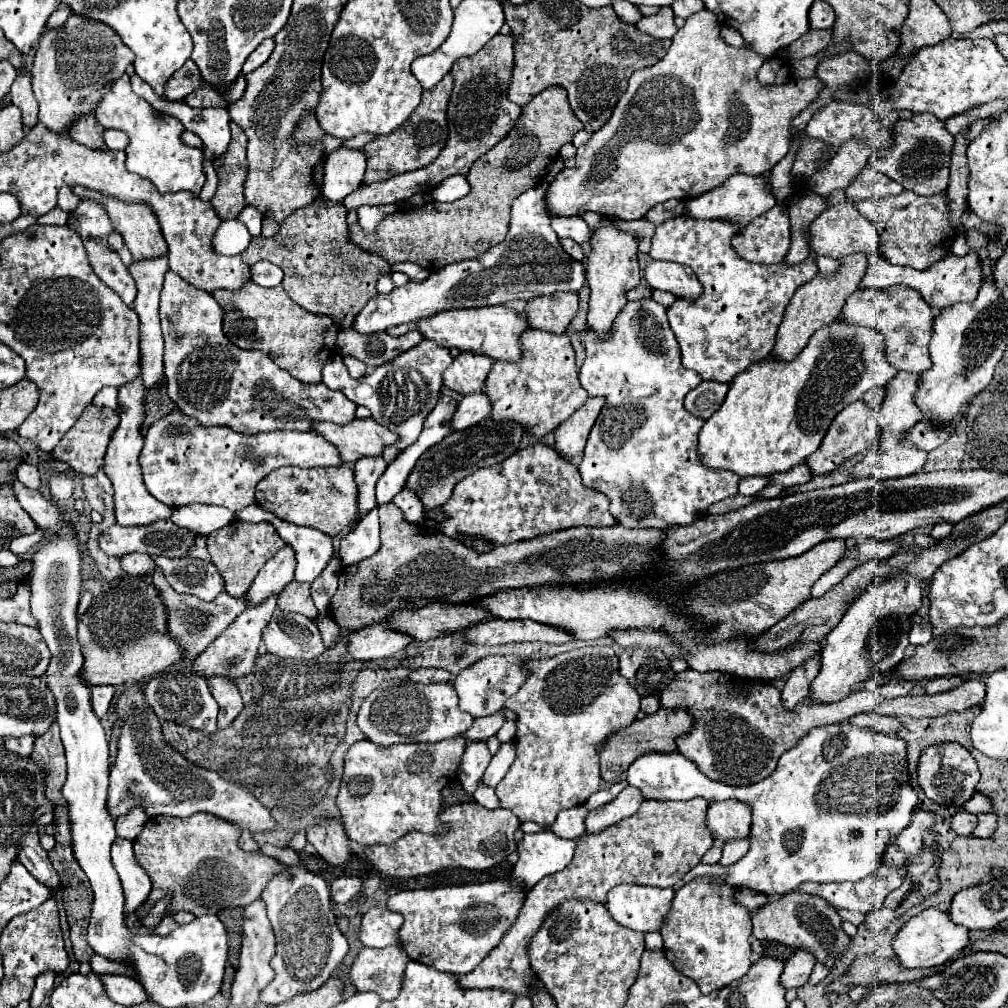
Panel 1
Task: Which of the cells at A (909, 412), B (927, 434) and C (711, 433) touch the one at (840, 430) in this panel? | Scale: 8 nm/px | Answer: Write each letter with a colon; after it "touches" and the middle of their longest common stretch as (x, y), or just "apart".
A: touches (879, 427)
B: apart
C: touches (829, 427)

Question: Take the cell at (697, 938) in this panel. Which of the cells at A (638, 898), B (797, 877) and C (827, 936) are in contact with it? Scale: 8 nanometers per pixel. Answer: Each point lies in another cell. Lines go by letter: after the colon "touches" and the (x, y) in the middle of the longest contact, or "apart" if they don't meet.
A: touches (668, 911)
B: touches (710, 877)
C: touches (751, 924)

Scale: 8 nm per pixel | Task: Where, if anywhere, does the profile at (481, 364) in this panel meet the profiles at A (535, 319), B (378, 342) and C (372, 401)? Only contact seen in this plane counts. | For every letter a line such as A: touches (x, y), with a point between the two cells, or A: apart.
A: apart
B: apart
C: touches (443, 372)

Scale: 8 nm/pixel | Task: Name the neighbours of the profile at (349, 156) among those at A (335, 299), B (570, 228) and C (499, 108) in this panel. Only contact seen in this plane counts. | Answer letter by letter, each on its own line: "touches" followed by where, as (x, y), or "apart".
A: touches (334, 201)
B: apart
C: touches (351, 192)

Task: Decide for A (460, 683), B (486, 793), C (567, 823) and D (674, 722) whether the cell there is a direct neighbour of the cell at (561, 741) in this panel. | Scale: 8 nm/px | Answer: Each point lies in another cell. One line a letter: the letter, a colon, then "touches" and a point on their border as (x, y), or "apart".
A: touches (522, 684)
B: touches (496, 796)
C: touches (562, 810)
D: touches (604, 742)

